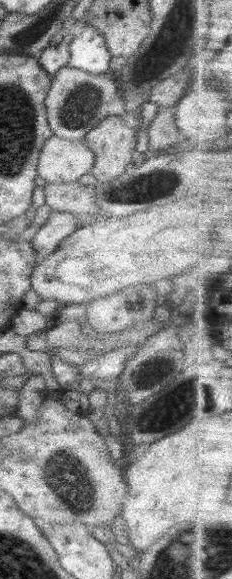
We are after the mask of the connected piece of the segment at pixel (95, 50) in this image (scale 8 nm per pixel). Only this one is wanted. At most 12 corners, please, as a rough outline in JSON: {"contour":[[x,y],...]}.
{"contour":[[86,24],[68,44],[70,67],[109,74],[104,36]]}

